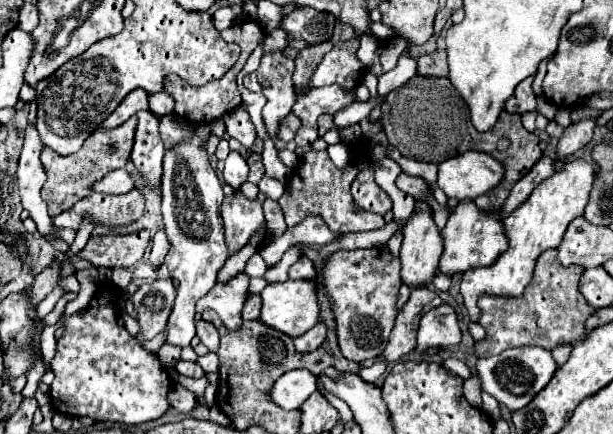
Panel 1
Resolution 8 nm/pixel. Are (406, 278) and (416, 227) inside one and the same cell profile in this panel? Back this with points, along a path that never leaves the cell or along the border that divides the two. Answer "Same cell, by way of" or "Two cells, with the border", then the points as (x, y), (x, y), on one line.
Same cell, by way of (414, 253)

